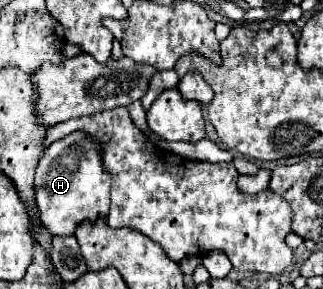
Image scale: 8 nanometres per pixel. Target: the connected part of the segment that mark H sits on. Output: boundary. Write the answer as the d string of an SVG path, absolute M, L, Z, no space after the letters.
M77 130L65 136L63 140L53 142L43 154L35 176L35 192L41 220L53 236L73 234L79 222L93 222L99 214L107 216L111 174L103 168L101 152L103 148L93 136L85 134L83 130Z

